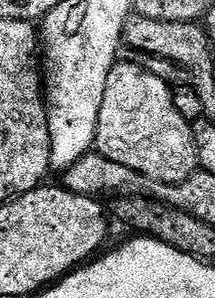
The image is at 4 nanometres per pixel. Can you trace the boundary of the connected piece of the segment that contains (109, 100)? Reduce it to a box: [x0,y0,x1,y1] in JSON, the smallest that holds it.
[94,62,198,184]

